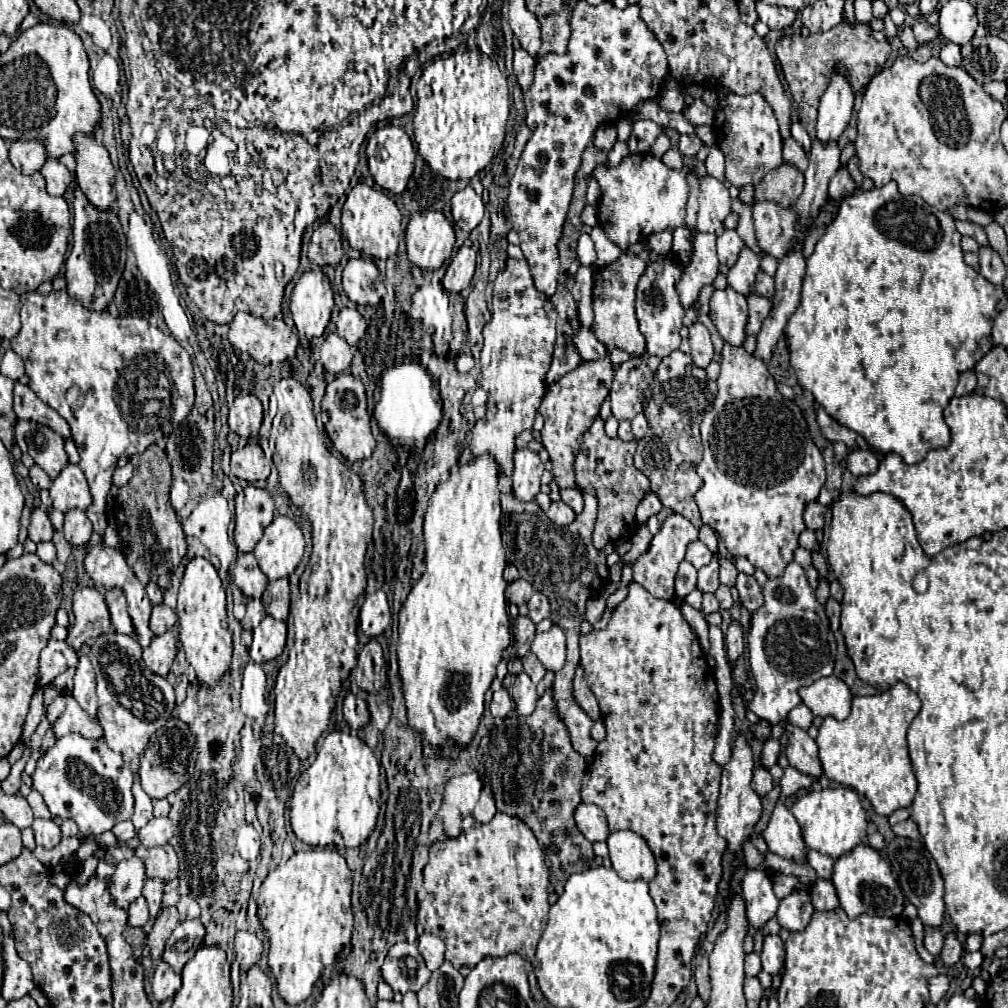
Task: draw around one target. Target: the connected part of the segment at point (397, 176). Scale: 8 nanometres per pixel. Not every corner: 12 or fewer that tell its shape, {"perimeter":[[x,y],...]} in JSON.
{"perimeter":[[383,126],[367,140],[377,186],[399,194],[415,164],[411,138]]}

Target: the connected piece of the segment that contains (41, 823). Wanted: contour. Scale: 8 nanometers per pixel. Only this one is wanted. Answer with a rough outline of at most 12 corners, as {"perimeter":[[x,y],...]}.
{"perimeter":[[35,818],[35,840],[53,848],[61,840],[61,828],[53,820]]}

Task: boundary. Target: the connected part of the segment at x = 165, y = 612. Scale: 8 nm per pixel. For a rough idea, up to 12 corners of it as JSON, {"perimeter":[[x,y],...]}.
{"perimeter":[[167,604],[153,606],[151,630],[161,636],[177,624]]}

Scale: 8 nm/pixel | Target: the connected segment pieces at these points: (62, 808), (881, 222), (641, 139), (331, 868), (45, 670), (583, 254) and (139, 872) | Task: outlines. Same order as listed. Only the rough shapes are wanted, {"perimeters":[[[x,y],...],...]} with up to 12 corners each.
{"perimeters":[[[59,738],[37,762],[51,818],[99,836],[135,812],[107,742]],[[843,198],[785,336],[799,384],[919,464],[993,348],[947,212]],[[637,120],[629,136],[633,154],[647,152],[663,128]],[[299,850],[257,898],[269,968],[301,1004],[351,940],[352,871]],[[51,638],[39,658],[39,684],[75,668],[77,654]],[[581,234],[577,256],[581,266],[595,266],[597,250],[589,234]],[[123,858],[113,872],[111,894],[127,908],[141,896],[145,864]]]}

